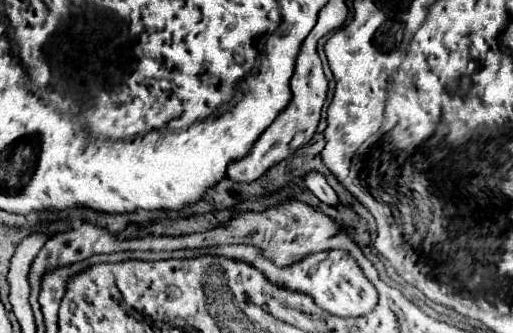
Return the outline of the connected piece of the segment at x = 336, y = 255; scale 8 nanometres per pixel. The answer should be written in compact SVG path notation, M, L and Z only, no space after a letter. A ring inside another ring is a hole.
M249 246L249 250L243 252L245 262L249 262L251 266L259 268L269 280L287 286L291 290L299 290L305 292L309 296L313 296L313 300L325 308L327 312L335 314L335 316L363 316L367 312L371 312L377 306L377 288L369 282L369 278L365 276L365 272L359 268L359 264L353 260L353 256L349 252L343 250L323 250L323 252L313 252L307 254L305 258L297 260L297 264L289 264L289 266L277 266L275 262L267 260L267 256L261 254L261 248L257 246Z

